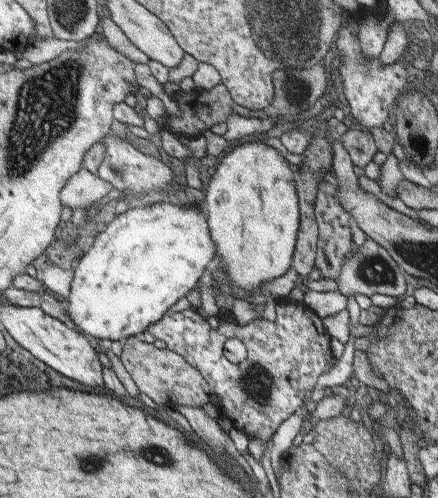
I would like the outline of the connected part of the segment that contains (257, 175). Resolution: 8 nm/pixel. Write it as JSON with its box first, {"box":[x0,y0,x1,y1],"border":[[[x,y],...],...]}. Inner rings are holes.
{"box":[204,141,299,292],"border":[[[261,141],[249,142],[234,147],[221,158],[205,186],[204,214],[207,214],[209,236],[215,242],[217,258],[229,282],[247,292],[259,284],[283,276],[291,266],[297,229],[299,229],[299,208],[293,192],[293,174],[287,168],[285,158],[274,148]]]}

